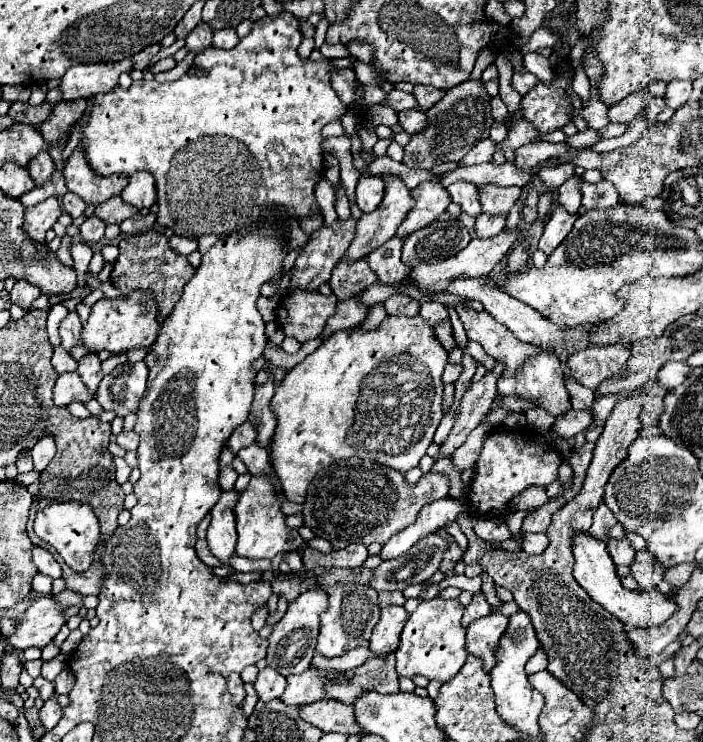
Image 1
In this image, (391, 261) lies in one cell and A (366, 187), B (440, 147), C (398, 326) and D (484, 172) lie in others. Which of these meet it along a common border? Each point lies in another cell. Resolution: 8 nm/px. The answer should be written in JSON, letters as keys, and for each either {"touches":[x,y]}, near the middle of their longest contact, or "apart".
{"A":"apart","B":"apart","C":"apart","D":"apart"}

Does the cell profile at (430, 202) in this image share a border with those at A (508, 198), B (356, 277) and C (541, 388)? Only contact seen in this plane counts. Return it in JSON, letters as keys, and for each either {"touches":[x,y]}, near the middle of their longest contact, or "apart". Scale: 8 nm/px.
{"A":"apart","B":"apart","C":"apart"}

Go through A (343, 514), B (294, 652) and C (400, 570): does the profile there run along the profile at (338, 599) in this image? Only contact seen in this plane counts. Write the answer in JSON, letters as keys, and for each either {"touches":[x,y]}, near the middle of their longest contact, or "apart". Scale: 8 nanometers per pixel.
{"A":"apart","B":{"touches":[320,615]},"C":{"touches":[374,589]}}

